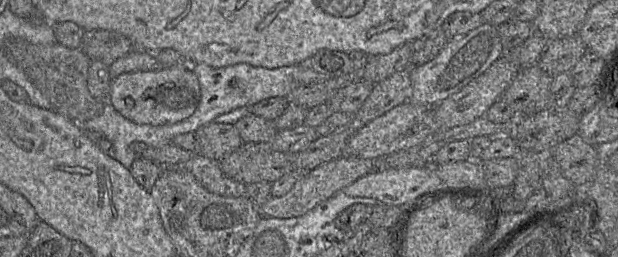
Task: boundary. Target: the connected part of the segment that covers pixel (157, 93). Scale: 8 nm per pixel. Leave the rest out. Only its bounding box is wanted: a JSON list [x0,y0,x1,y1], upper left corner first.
[109,61,200,125]

